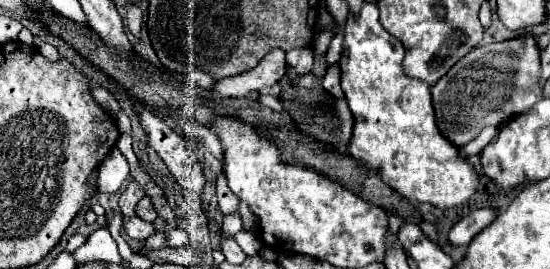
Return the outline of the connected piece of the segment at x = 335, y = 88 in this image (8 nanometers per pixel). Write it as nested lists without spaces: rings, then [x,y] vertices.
[[[332,64],[324,76],[324,88],[330,90],[330,94],[334,96],[344,96],[342,88],[340,88],[340,64]]]

